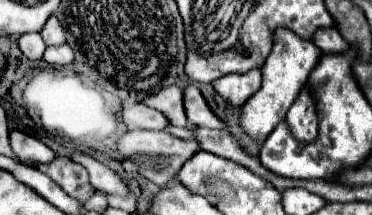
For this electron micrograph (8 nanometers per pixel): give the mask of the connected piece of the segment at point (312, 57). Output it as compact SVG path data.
M284 28L274 30L274 44L270 56L262 66L262 74L264 74L262 88L242 106L240 122L248 136L252 136L254 140L266 140L266 136L276 128L276 124L286 116L288 106L292 106L292 102L296 100L296 94L300 94L320 54L322 52L312 42L304 42L302 38L296 38L290 30Z

